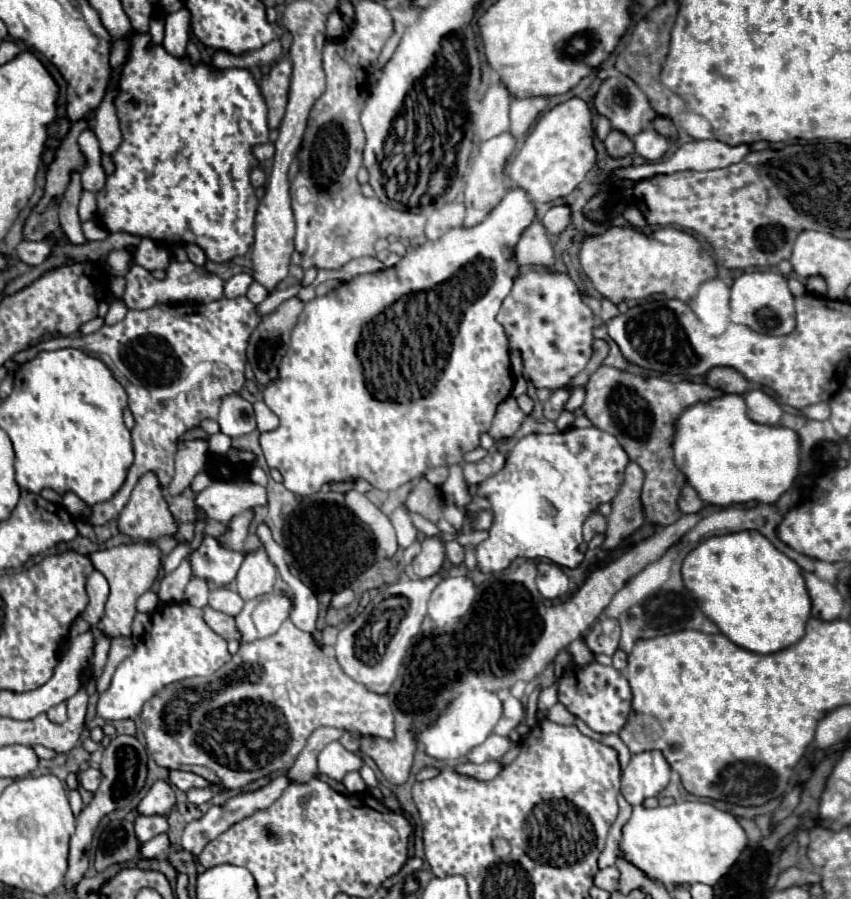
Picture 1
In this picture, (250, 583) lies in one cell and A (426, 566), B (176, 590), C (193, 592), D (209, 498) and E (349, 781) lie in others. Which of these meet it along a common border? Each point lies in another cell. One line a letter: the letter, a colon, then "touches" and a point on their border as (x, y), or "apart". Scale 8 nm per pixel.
A: apart
B: apart
C: apart
D: apart
E: apart

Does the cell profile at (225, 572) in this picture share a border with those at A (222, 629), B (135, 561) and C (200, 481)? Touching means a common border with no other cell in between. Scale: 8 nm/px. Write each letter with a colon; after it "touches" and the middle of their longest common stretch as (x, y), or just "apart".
A: apart
B: apart
C: apart

